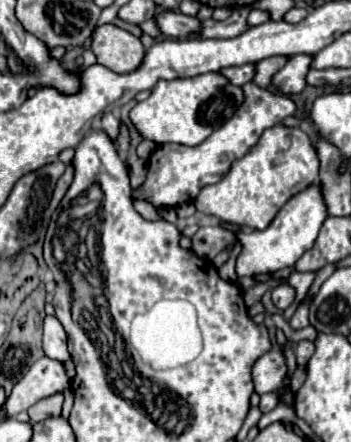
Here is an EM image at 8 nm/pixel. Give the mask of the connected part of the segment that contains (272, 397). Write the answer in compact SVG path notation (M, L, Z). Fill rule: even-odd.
M272 392L272 394L262 394L262 396L260 396L260 410L266 414L266 412L274 410L278 402L280 402L280 400L278 400L278 394L276 394L276 392Z

